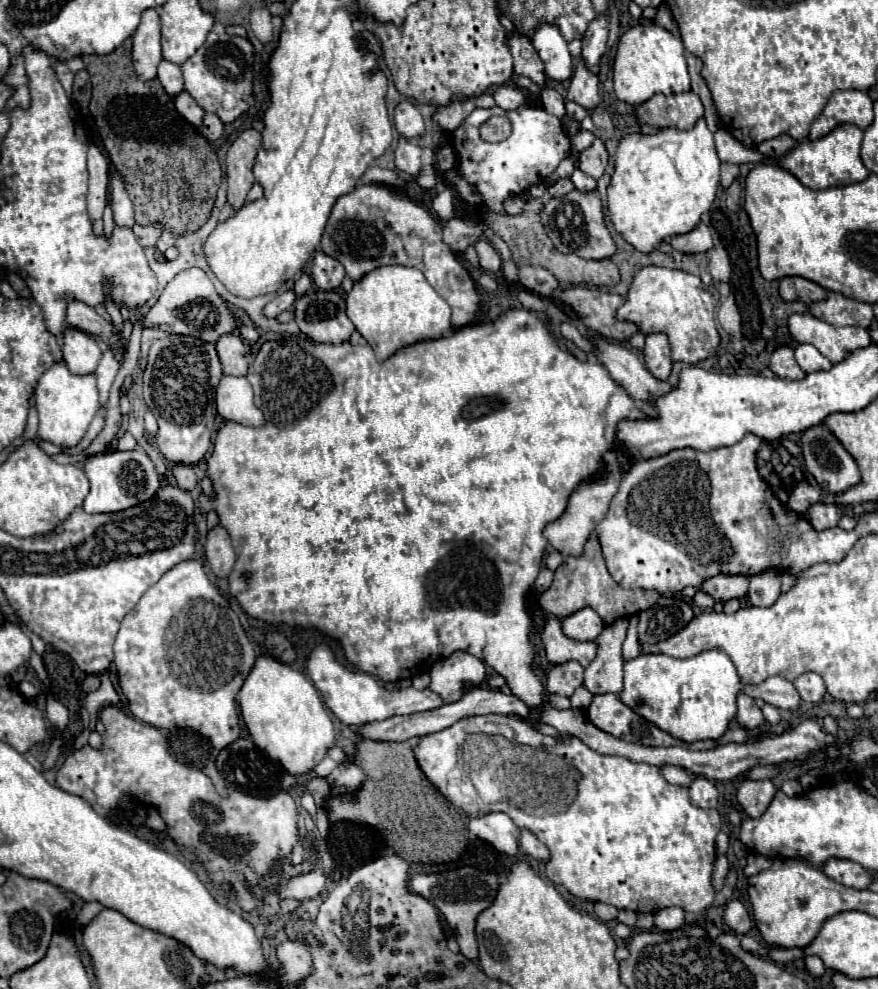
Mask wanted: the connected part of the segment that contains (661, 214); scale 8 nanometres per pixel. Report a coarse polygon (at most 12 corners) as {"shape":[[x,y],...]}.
{"shape":[[705,118],[625,136],[607,188],[625,242],[651,254],[715,200]]}

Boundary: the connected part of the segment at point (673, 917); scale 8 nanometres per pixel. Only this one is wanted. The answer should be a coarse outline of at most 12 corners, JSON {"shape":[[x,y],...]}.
{"shape":[[677,906],[653,914],[657,930],[683,926],[685,910]]}

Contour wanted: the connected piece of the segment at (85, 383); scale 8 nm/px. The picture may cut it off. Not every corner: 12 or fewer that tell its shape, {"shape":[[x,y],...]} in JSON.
{"shape":[[95,374],[37,382],[39,438],[75,446],[99,408]]}

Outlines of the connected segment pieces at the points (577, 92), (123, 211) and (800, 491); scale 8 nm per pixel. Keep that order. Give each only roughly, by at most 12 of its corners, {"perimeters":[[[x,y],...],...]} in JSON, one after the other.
{"perimeters":[[[575,68],[567,100],[585,110],[601,102],[599,78],[585,68]],[[111,172],[109,204],[115,224],[131,228],[133,204]],[[803,480],[787,508],[803,514],[821,500],[821,492]]]}

